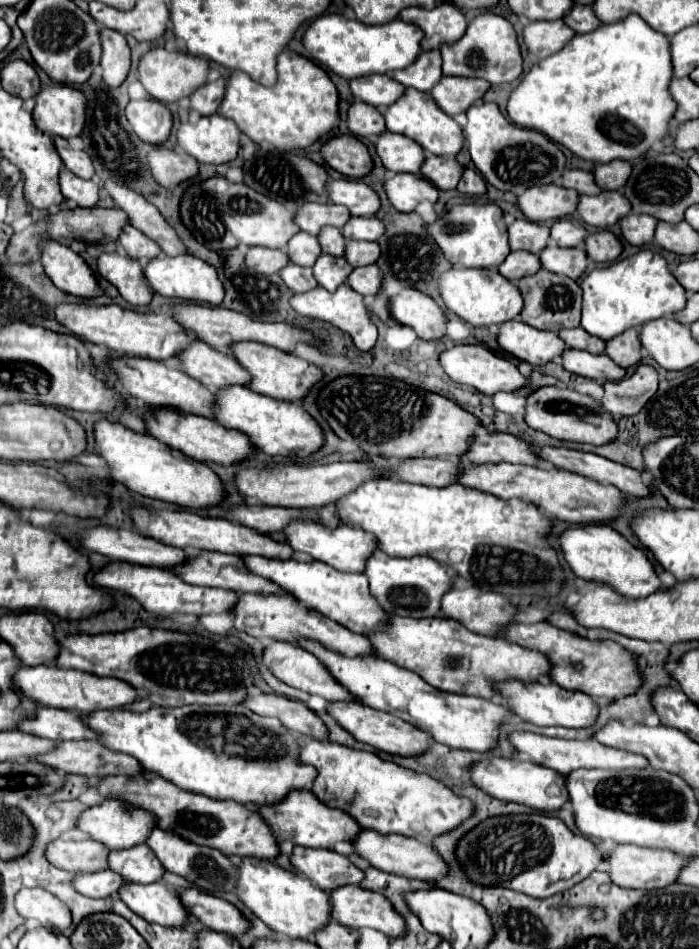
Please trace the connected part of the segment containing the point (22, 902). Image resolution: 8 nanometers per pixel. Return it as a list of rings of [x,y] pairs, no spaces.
[[[22,888],[14,898],[14,906],[22,918],[34,920],[52,932],[62,932],[72,922],[68,906],[40,888]]]

